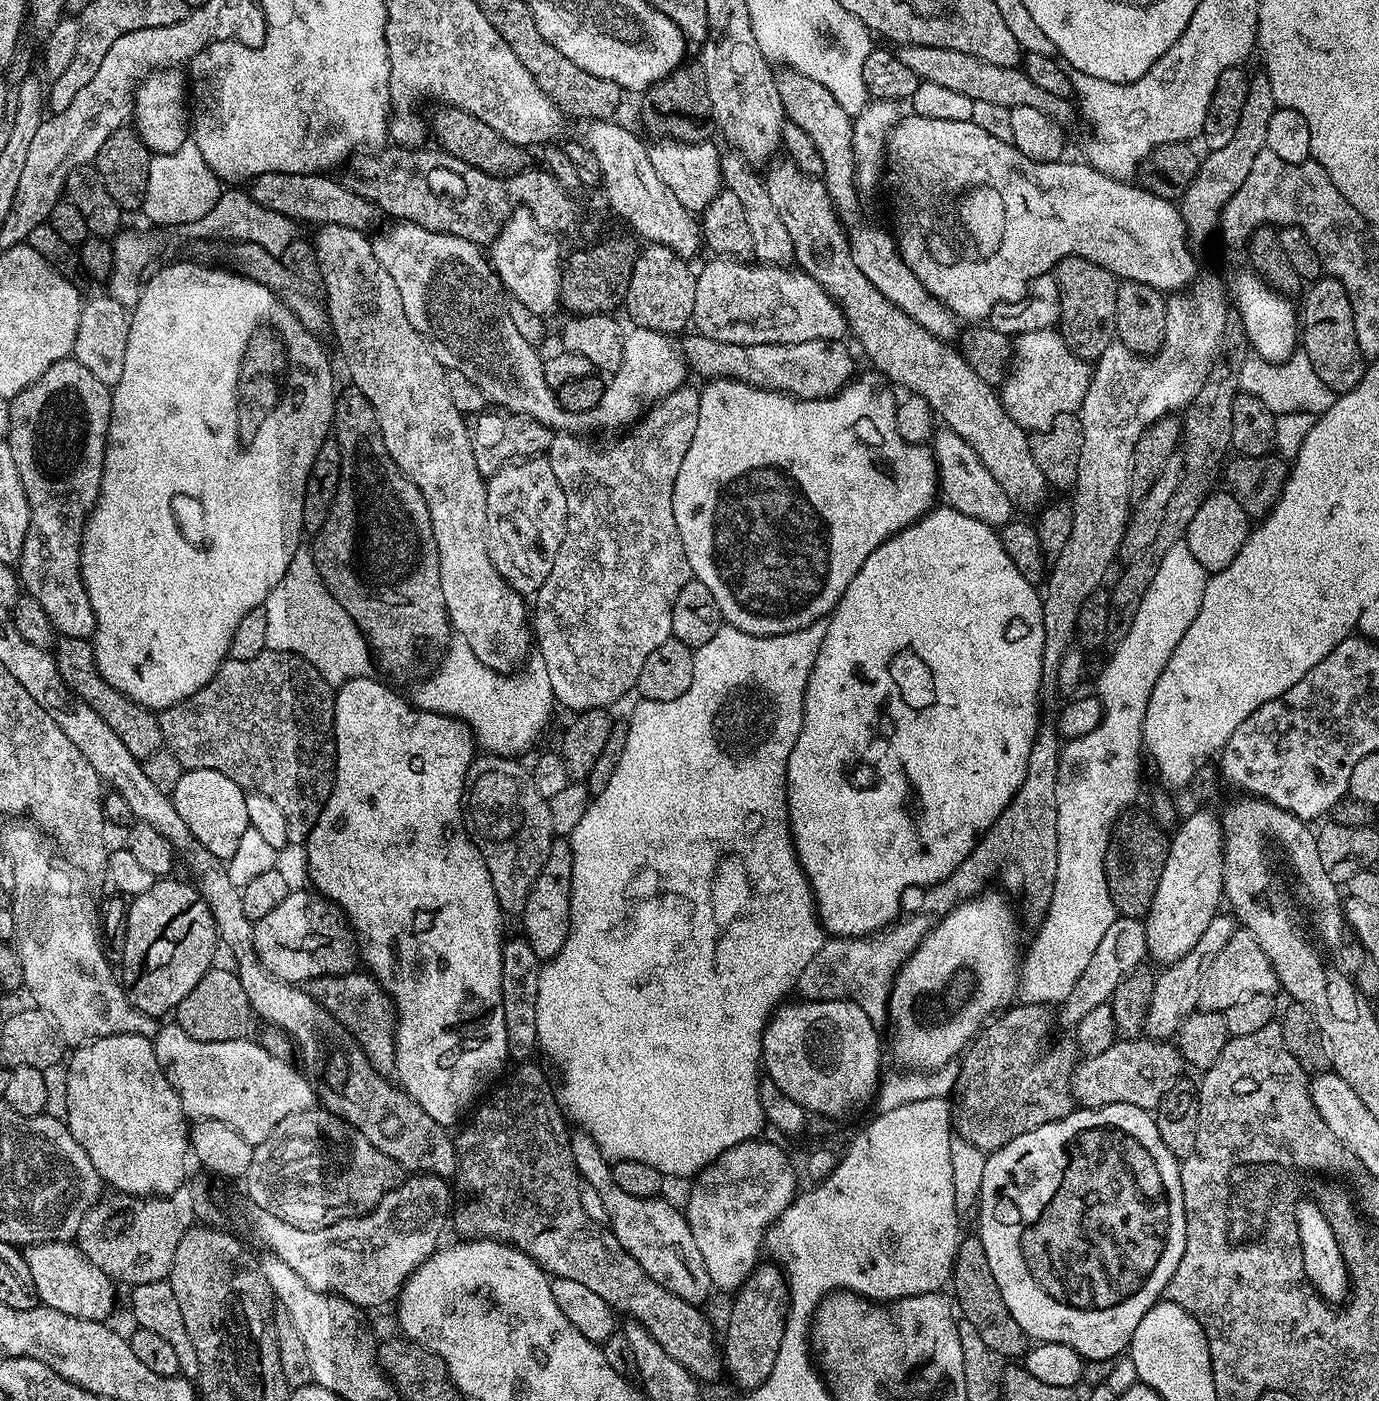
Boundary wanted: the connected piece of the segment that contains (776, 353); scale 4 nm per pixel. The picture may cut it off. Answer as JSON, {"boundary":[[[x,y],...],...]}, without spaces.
{"boundary":[[[699,334],[691,335],[683,337],[682,353],[689,369],[703,378],[740,380],[766,392],[795,396],[797,400],[824,400],[836,395],[854,376],[847,343],[838,340],[811,340],[797,344],[731,344]]]}

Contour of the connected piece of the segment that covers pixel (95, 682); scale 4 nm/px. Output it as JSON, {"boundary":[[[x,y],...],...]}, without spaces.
{"boundary":[[[61,639],[55,645],[54,655],[58,674],[62,674],[66,686],[70,686],[70,690],[74,690],[74,694],[78,694],[78,698],[82,698],[86,706],[90,706],[90,710],[94,710],[94,714],[98,714],[98,718],[102,718],[102,722],[106,722],[106,726],[110,726],[110,730],[118,734],[118,738],[122,738],[126,750],[130,750],[130,754],[134,754],[136,760],[143,762],[150,758],[150,754],[164,747],[157,713],[151,708],[143,708],[126,694],[114,690],[114,686],[110,686],[110,682],[102,678],[96,665],[96,656],[92,653],[92,645],[88,640]]]}

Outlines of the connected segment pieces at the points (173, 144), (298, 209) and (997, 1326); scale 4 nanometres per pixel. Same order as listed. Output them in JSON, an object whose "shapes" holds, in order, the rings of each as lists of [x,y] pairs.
{"shapes":[[[[179,67],[162,68],[139,81],[134,127],[153,154],[170,154],[190,140],[190,84]]],[[[262,174],[257,176],[250,184],[251,197],[261,206],[270,211],[285,215],[286,218],[304,224],[337,224],[338,226],[350,226],[361,230],[367,229],[367,224],[375,216],[378,216],[377,208],[370,204],[366,198],[362,198],[351,190],[346,189],[340,182],[331,180],[328,174]]],[[[965,1235],[961,1239],[956,1257],[952,1263],[952,1278],[950,1288],[956,1291],[954,1304],[959,1315],[978,1330],[982,1342],[990,1346],[990,1350],[997,1357],[1018,1356],[1023,1357],[1030,1348],[1028,1335],[1014,1322],[1010,1310],[1006,1310],[1006,1302],[1002,1302],[1002,1294],[990,1274],[990,1262],[986,1262],[986,1254],[982,1250],[982,1242],[979,1235]]]]}

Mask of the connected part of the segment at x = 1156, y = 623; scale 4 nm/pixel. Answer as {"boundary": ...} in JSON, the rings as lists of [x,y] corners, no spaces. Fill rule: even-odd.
{"boundary":[[[1187,542],[1175,544],[1166,550],[1162,562],[1158,562],[1158,574],[1154,574],[1154,582],[1150,582],[1150,590],[1146,590],[1146,598],[1142,598],[1142,606],[1138,606],[1138,614],[1134,614],[1130,631],[1126,633],[1126,638],[1115,641],[1113,648],[1116,649],[1100,672],[1100,681],[1094,692],[1104,708],[1101,724],[1093,733],[1069,739],[1060,749],[1060,769],[1056,783],[1058,874],[1054,878],[1054,898],[1050,898],[1048,913],[1035,929],[1032,949],[1023,953],[1022,965],[1018,970],[1018,1000],[1021,1004],[1063,1004],[1070,990],[1074,990],[1074,982],[1082,978],[1082,970],[1086,970],[1094,950],[1098,950],[1098,942],[1102,942],[1110,922],[1116,920],[1118,913],[1110,898],[1104,865],[1108,846],[1112,842],[1112,828],[1116,819],[1131,805],[1128,803],[1135,798],[1140,788],[1140,752],[1142,756],[1144,739],[1142,726],[1154,682],[1158,682],[1158,674],[1166,670],[1166,662],[1170,662],[1174,646],[1182,642],[1182,634],[1190,630],[1190,622],[1198,618],[1198,606],[1202,606],[1202,594],[1206,594],[1209,575],[1198,558],[1194,558]]]}

